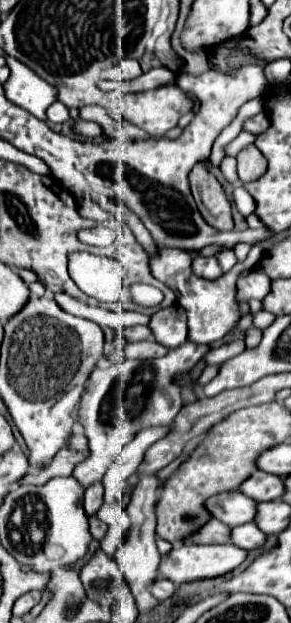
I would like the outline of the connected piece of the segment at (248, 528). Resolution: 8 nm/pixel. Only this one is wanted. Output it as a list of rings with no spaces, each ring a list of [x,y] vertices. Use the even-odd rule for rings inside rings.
[[[245,523],[231,531],[229,543],[237,545],[241,549],[257,549],[265,543],[265,533],[261,533],[253,523]]]

